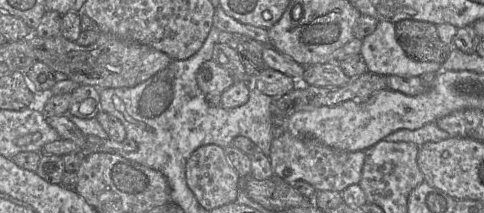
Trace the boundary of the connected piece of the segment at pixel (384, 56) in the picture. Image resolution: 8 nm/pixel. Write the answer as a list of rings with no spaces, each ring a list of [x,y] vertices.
[[[379,21],[373,33],[362,40],[360,54],[371,73],[388,76],[421,76],[442,71],[442,64],[411,59],[399,44],[395,24]]]

